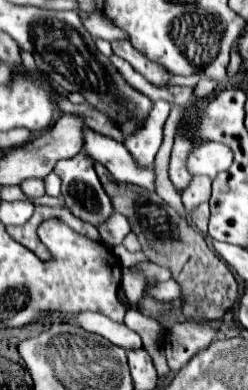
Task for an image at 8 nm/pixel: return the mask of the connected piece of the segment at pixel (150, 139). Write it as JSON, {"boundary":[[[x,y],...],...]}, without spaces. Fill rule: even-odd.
{"boundary":[[[156,100],[144,126],[140,130],[136,130],[136,134],[126,138],[124,146],[140,162],[140,166],[154,164],[156,152],[158,152],[162,138],[164,138],[164,122],[166,122],[168,114],[170,114],[170,102]]]}

